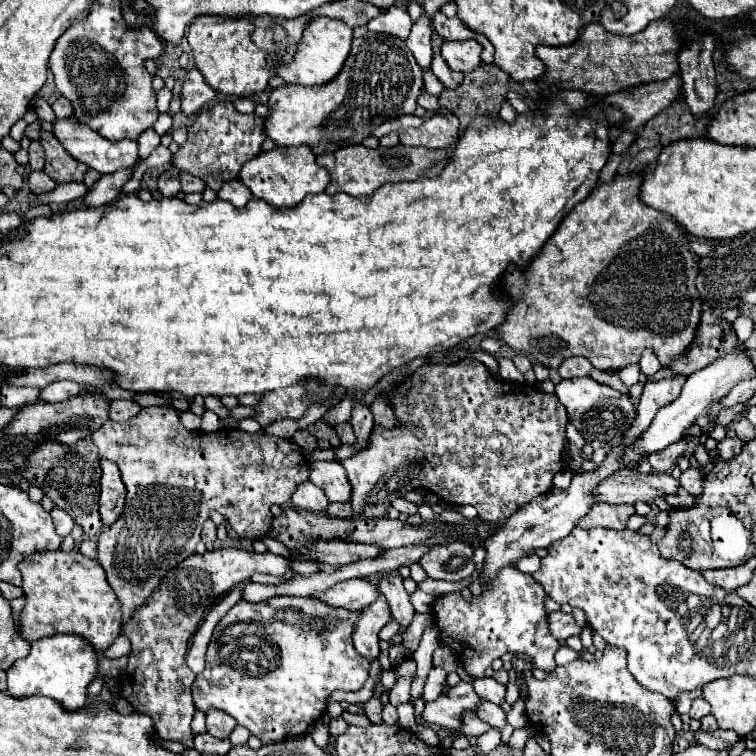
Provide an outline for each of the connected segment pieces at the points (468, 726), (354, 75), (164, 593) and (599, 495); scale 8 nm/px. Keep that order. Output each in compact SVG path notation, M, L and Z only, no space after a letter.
M464 713L464 725L462 725L462 735L482 735L486 733L490 727L486 723L480 721L478 715L474 713Z
M366 33L360 39L354 39L352 51L336 79L332 83L326 83L324 87L304 87L304 85L282 85L270 93L268 99L268 117L264 121L264 133L268 139L272 139L278 147L298 147L308 145L314 155L332 153L340 147L358 145L362 143L372 131L396 115L414 113L416 99L420 91L424 89L422 81L422 69L416 63L412 51L406 47L404 41L392 35L376 35Z
M218 547L212 551L204 551L202 555L194 553L176 567L172 567L162 579L154 593L140 605L130 621L126 623L126 637L132 643L132 651L128 655L126 671L120 677L122 697L132 703L132 707L148 715L154 721L156 733L168 741L180 741L184 745L192 745L190 723L196 713L196 707L190 697L190 685L194 683L194 673L186 665L188 639L196 633L198 623L206 609L214 603L216 597L226 593L238 583L250 581L254 573L270 573L270 575L286 575L292 577L290 571L292 561L266 553L254 553L242 547Z
M638 469L616 471L608 479L604 479L594 497L598 503L652 503L658 497L676 495L680 483L670 473L650 473L644 475Z

